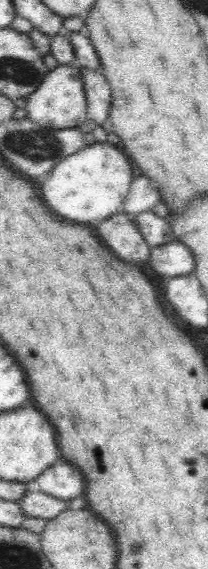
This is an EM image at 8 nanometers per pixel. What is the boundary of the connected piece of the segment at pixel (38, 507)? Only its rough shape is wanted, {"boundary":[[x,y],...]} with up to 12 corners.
{"boundary":[[41,490],[25,491],[18,501],[26,517],[53,519],[68,509]]}

